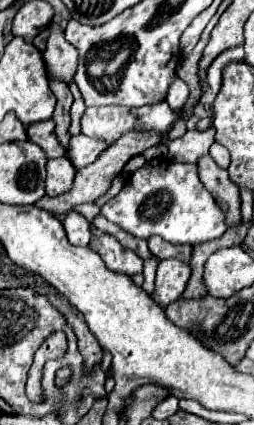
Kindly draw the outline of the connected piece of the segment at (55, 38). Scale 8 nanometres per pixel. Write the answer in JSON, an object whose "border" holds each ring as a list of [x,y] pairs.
{"border":[[[52,23],[50,25],[52,35],[48,39],[48,47],[44,51],[44,61],[46,61],[46,73],[50,79],[58,79],[66,85],[74,81],[76,65],[78,65],[78,53],[76,47],[72,47],[66,39],[64,33]]]}

